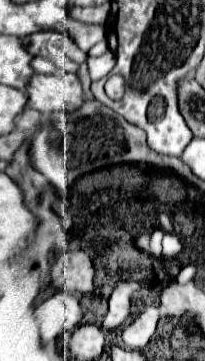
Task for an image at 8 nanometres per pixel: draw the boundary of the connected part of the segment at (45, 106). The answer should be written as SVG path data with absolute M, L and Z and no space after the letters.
M34 75L24 89L28 107L40 113L74 111L84 103L84 93L78 77L72 75Z

